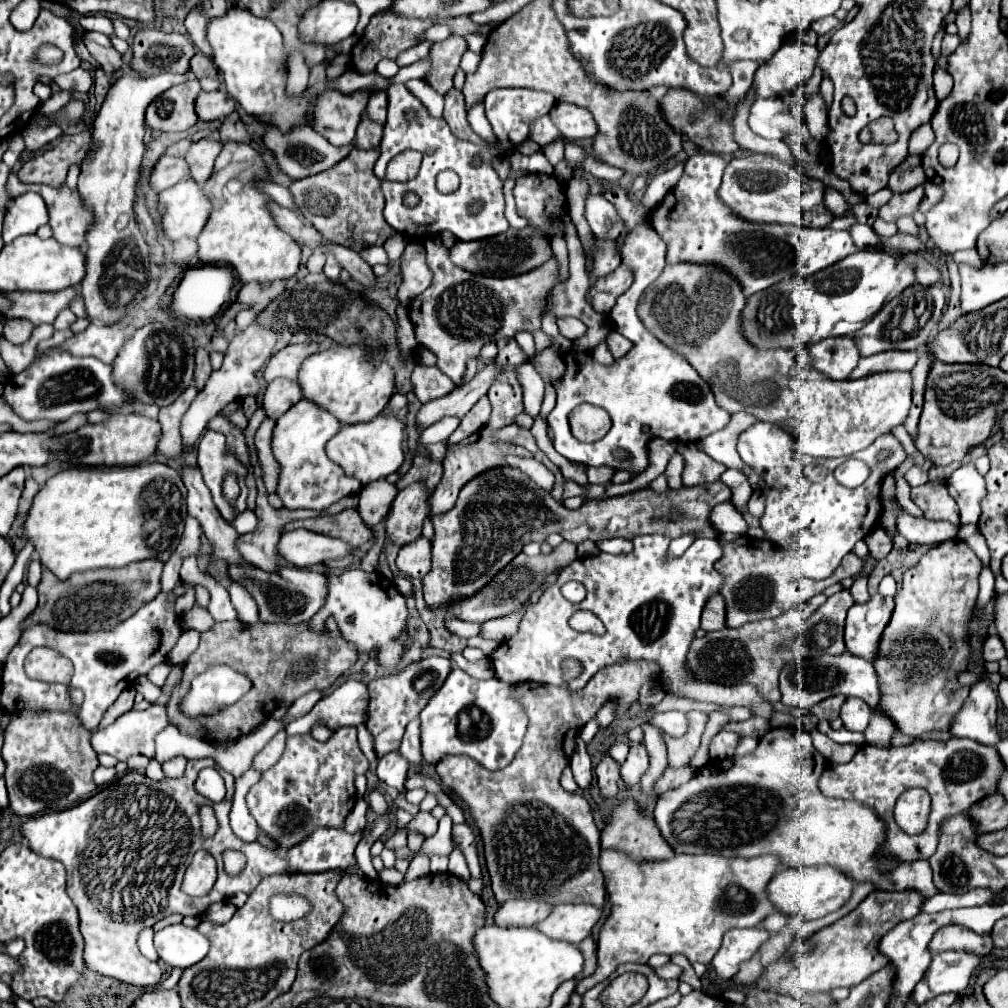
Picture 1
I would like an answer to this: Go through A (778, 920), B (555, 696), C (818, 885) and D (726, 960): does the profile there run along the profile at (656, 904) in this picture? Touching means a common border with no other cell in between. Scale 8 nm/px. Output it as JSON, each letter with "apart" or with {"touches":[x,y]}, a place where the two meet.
{"A":{"touches":[767,915]},"B":{"touches":[602,874]},"C":{"touches":[767,892]},"D":{"touches":[724,935]}}

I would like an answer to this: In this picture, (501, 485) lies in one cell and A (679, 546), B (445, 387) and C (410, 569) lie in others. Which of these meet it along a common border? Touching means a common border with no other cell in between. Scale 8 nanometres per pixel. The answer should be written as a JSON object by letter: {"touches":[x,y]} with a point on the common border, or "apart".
{"A":{"touches":[684,534]},"B":"apart","C":{"touches":[430,561]}}

